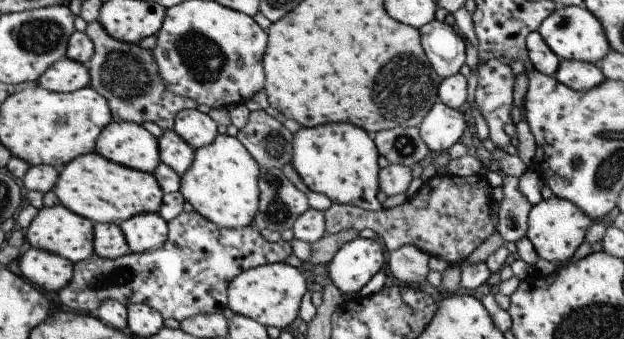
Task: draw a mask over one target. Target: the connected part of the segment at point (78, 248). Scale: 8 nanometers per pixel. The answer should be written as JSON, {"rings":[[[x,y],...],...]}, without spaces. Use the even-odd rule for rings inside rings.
{"rings":[[[60,204],[38,210],[33,221],[26,228],[24,237],[30,246],[62,255],[76,264],[93,257],[95,253],[95,229],[96,223],[93,220],[76,214],[69,207]]]}

